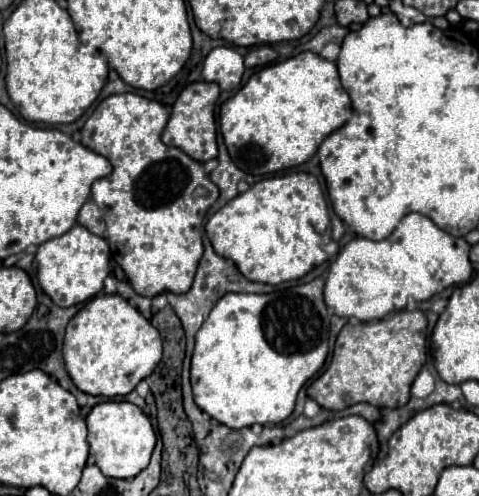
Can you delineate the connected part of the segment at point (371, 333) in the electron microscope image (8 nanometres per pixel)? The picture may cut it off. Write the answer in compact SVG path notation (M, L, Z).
M403 309L373 323L347 323L335 341L329 367L307 387L307 395L329 411L343 411L355 403L371 403L375 407L403 407L411 397L411 383L426 361L427 343L427 317L419 309Z

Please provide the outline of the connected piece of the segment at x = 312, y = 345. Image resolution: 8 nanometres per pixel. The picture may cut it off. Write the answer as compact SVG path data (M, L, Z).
M323 279L267 295L223 295L195 335L191 359L193 400L219 423L241 429L253 423L279 423L293 413L299 389L324 366L329 355L329 313L323 303Z

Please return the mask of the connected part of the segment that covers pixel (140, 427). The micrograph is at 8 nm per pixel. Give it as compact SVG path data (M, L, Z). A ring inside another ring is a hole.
M129 401L97 403L87 415L87 427L89 427L87 435L89 453L95 457L95 463L103 471L103 475L127 479L135 477L149 465L157 437L149 417L137 405Z

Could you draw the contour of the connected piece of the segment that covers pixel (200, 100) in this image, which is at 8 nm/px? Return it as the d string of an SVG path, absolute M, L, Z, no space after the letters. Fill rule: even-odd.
M195 81L195 83L187 85L179 93L177 101L173 103L173 111L171 111L167 127L163 129L161 141L165 145L179 147L181 151L185 151L189 157L193 157L199 163L217 157L217 131L215 131L215 117L213 117L217 97L219 97L219 85L217 83Z

